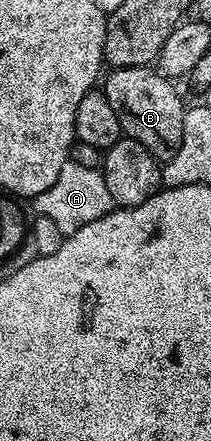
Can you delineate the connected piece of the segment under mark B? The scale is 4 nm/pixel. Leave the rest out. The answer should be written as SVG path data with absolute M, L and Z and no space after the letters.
M150 66L141 68L116 68L109 73L104 91L112 110L120 118L123 133L129 139L140 142L154 159L165 162L180 150L180 138L184 134L184 114L187 105L182 104L171 81Z

